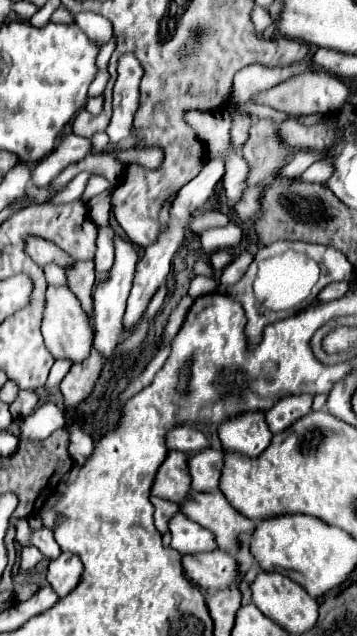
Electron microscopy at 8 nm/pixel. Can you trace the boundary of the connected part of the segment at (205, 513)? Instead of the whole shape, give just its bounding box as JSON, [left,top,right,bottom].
[180,491,256,551]

